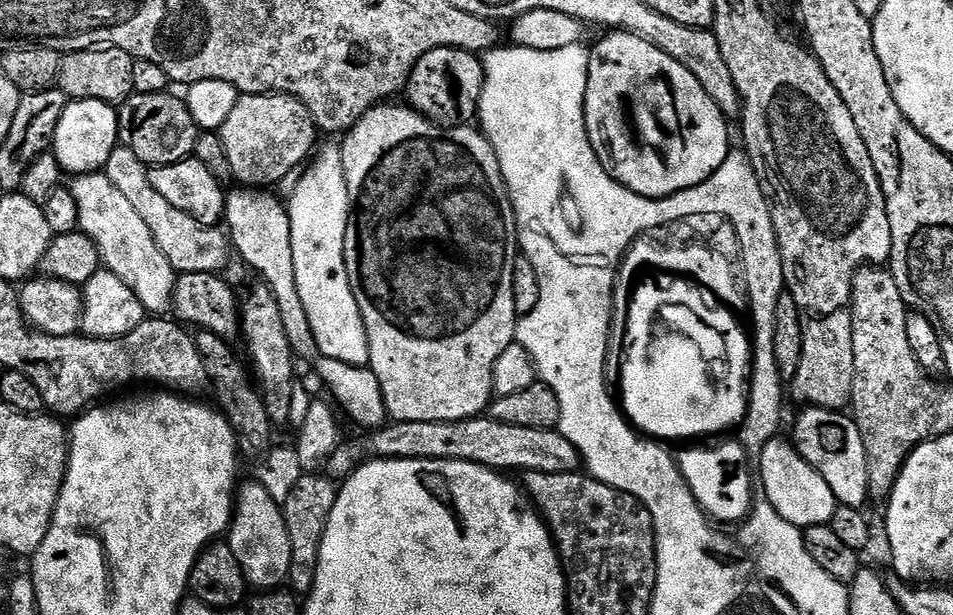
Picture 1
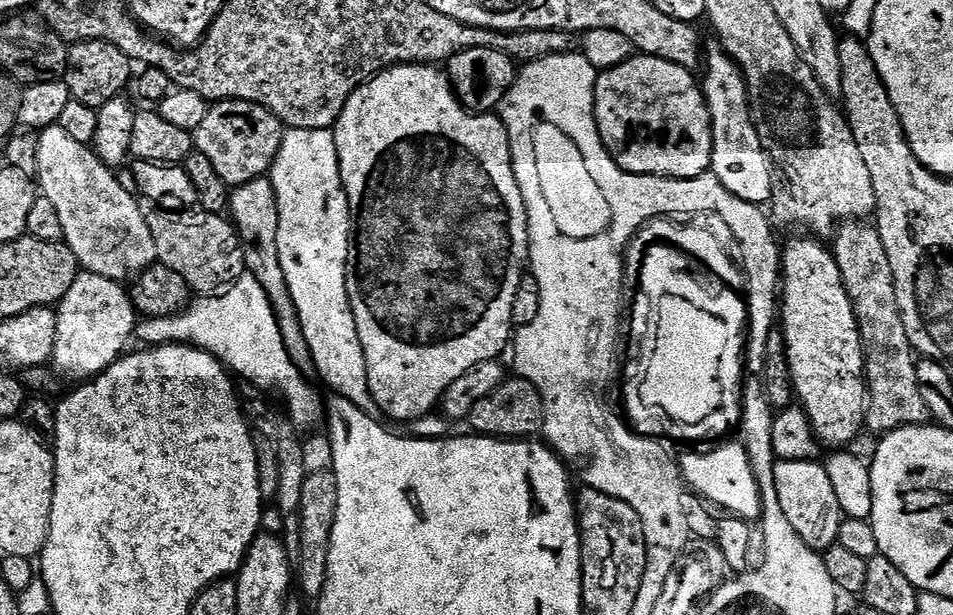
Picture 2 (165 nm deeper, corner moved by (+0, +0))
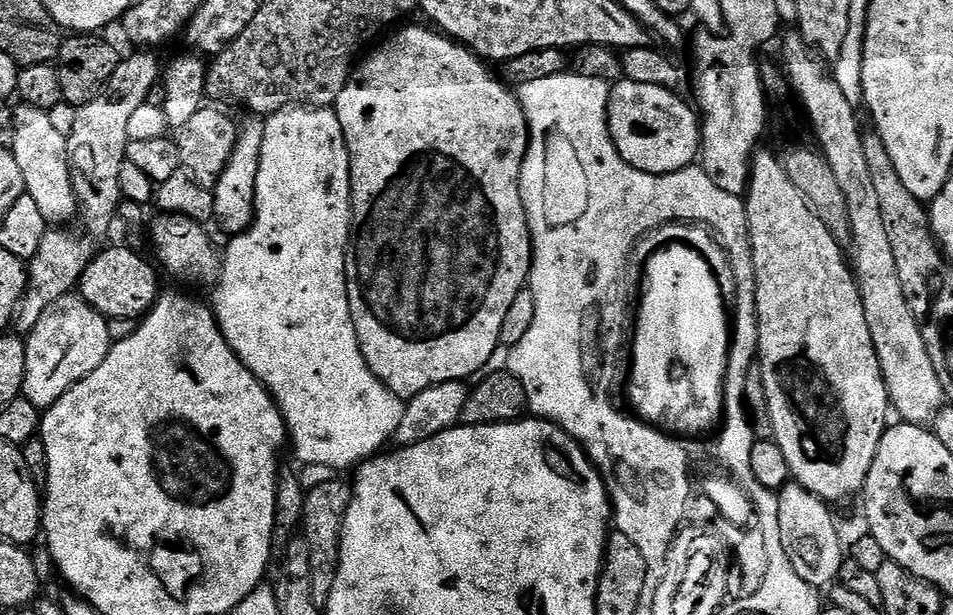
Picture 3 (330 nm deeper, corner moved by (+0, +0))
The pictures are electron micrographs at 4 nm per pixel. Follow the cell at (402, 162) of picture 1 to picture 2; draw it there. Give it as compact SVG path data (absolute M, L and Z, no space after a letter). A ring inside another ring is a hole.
M398 64L395 68L387 68L384 72L367 80L359 88L352 91L351 98L346 102L342 114L336 120L336 149L338 150L338 162L340 163L340 173L342 182L346 190L348 205L352 211L352 243L348 245L348 261L346 262L346 294L350 298L350 306L354 314L354 322L358 326L358 342L362 342L362 350L366 358L366 370L368 371L368 385L372 395L373 405L377 409L381 408L386 415L392 420L416 420L419 416L424 416L432 407L439 405L444 399L444 392L466 370L478 366L478 362L483 360L494 360L503 357L504 347L509 347L510 341L514 336L514 325L512 322L512 311L514 310L514 294L518 290L518 282L526 274L526 265L529 263L528 258L528 211L522 198L522 190L518 190L518 178L514 178L514 166L512 165L512 151L510 142L506 134L506 126L496 114L481 114L478 112L469 112L461 104L460 99L456 96L456 90L452 86L451 80L439 67L430 64Z

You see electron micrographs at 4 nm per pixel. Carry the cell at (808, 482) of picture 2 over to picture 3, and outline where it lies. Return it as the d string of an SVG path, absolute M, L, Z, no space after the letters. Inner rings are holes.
M788 482L779 489L778 530L782 530L782 550L786 550L793 570L817 590L827 589L839 577L846 559L845 545L840 545L840 532L828 508L831 507L825 500L810 494L801 484Z

